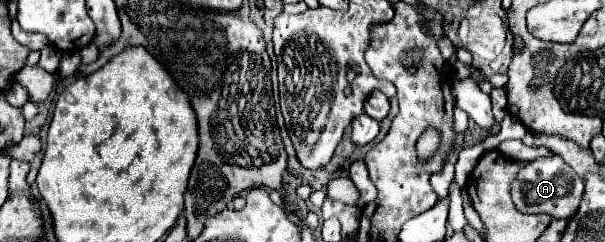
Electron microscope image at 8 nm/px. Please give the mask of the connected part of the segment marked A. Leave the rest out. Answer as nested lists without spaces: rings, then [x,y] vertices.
[[[553,155],[523,165],[517,179],[511,183],[511,195],[515,207],[523,213],[545,213],[553,219],[567,219],[573,217],[579,207],[583,195],[583,181],[559,155]]]

